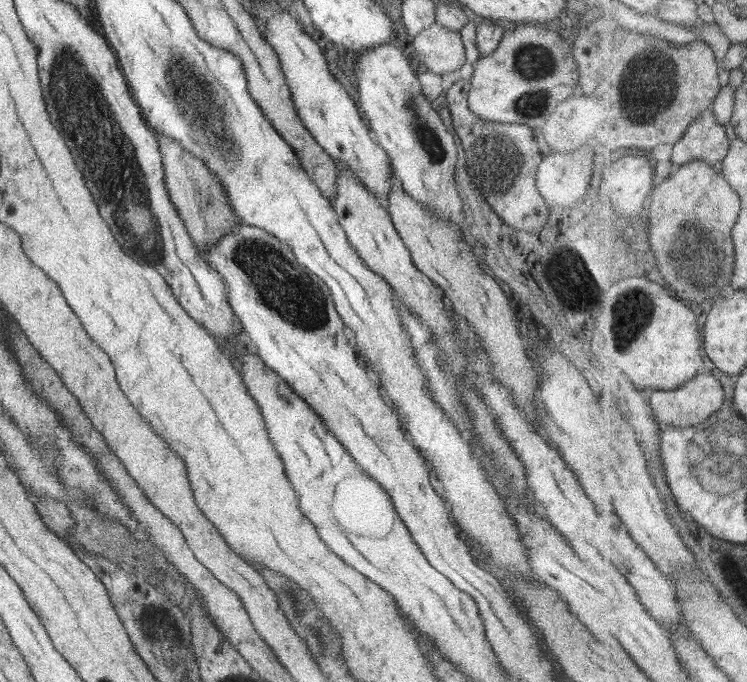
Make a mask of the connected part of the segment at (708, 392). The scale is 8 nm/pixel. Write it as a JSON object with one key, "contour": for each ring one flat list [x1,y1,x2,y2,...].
{"contour":[[711,373,696,376,696,380,689,380,682,388,666,390,666,392,653,390,653,394,654,396,650,396,650,398,661,422,680,427,694,426,706,422,712,415,722,410,726,400,728,400,724,384]]}

